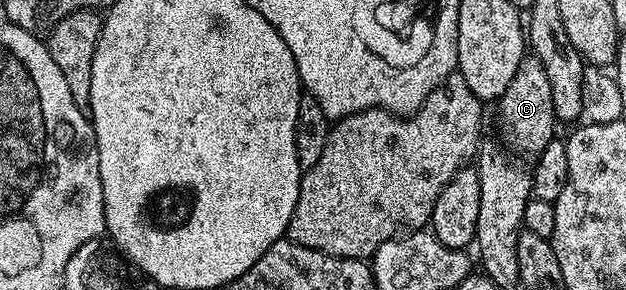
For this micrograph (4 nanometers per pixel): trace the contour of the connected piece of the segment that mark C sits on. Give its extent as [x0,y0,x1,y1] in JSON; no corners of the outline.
[496,54,556,158]

